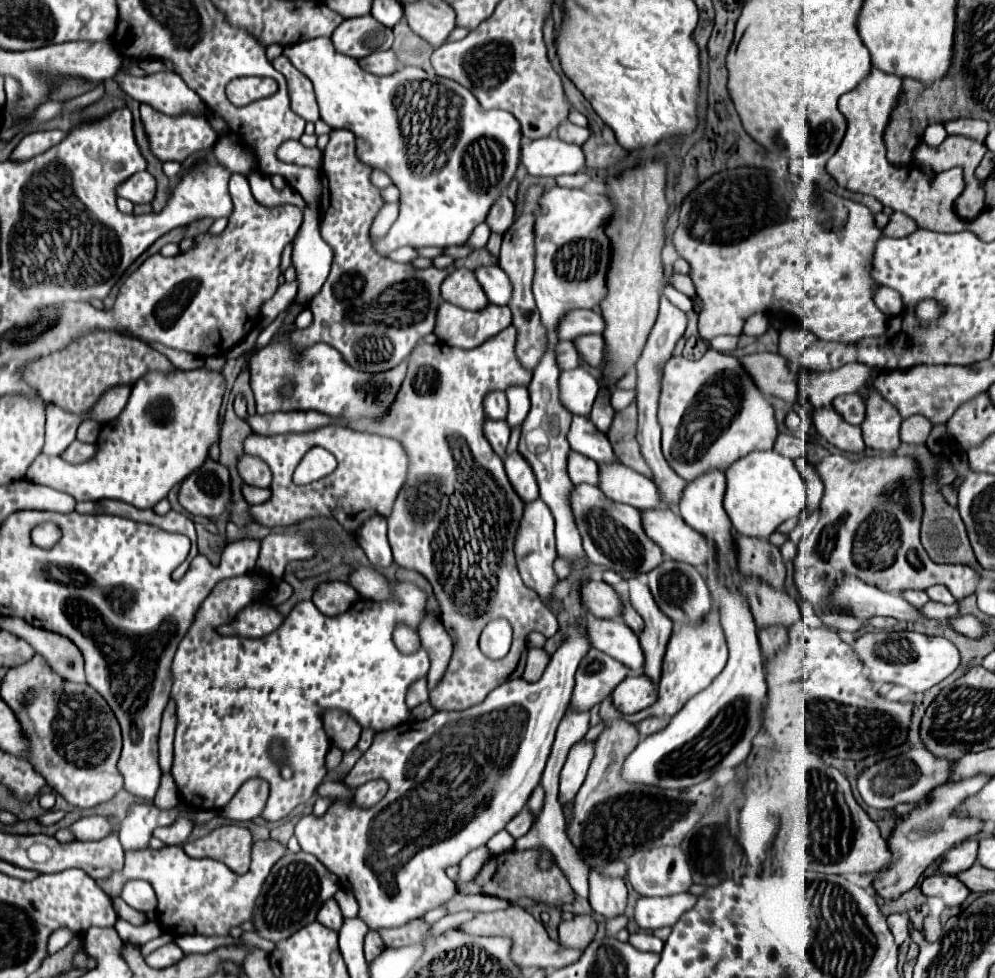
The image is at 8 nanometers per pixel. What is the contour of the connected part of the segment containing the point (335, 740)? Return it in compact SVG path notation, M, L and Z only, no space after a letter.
M330 711L324 715L324 729L330 737L330 742L342 751L350 751L356 747L362 729L356 721L350 719L350 715L340 711Z

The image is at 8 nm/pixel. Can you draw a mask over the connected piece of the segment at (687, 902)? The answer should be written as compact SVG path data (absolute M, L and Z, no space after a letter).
M678 893L668 897L640 897L634 905L634 919L642 929L672 927L680 915L694 907L696 897L690 893Z

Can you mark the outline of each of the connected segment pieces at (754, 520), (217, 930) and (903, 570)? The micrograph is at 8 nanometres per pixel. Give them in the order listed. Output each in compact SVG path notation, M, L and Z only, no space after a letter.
M774 449L754 451L726 469L724 509L736 531L744 535L770 537L790 517L798 517L806 507L806 481L802 479L794 459Z
M258 841L254 843L254 851L252 851L252 865L250 871L244 875L238 873L230 873L230 869L216 859L192 859L184 853L182 847L164 847L164 849L146 849L146 851L128 851L126 853L126 867L122 873L112 875L110 879L106 879L106 883L98 883L102 885L102 889L106 889L106 893L112 897L122 889L122 883L126 879L144 879L148 881L158 897L158 923L162 927L162 931L170 933L172 937L176 935L218 935L218 937L228 937L232 927L242 925L244 921L252 919L254 915L254 905L256 899L262 891L262 885L266 881L266 877L270 875L270 869L274 867L274 863L284 855L284 847L276 841Z
M842 453L828 455L816 465L818 475L824 481L824 497L820 503L820 521L814 531L798 543L798 555L794 559L794 583L802 599L810 601L822 621L838 631L858 631L864 627L864 621L850 619L846 615L828 613L826 605L826 591L834 585L834 579L842 571L850 571L858 575L862 581L890 593L898 593L902 589L928 589L930 585L942 583L946 585L956 599L962 599L976 591L978 573L974 573L966 565L938 565L934 563L926 549L920 543L920 525L922 525L922 475L918 461L914 457L898 457L898 455L882 455L882 457L862 457L852 461Z

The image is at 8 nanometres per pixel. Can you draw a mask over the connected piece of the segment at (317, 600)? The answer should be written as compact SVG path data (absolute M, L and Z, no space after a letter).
M338 581L324 583L316 589L312 603L328 617L334 617L338 613L344 613L350 605L353 605L359 598L354 587L340 587Z

